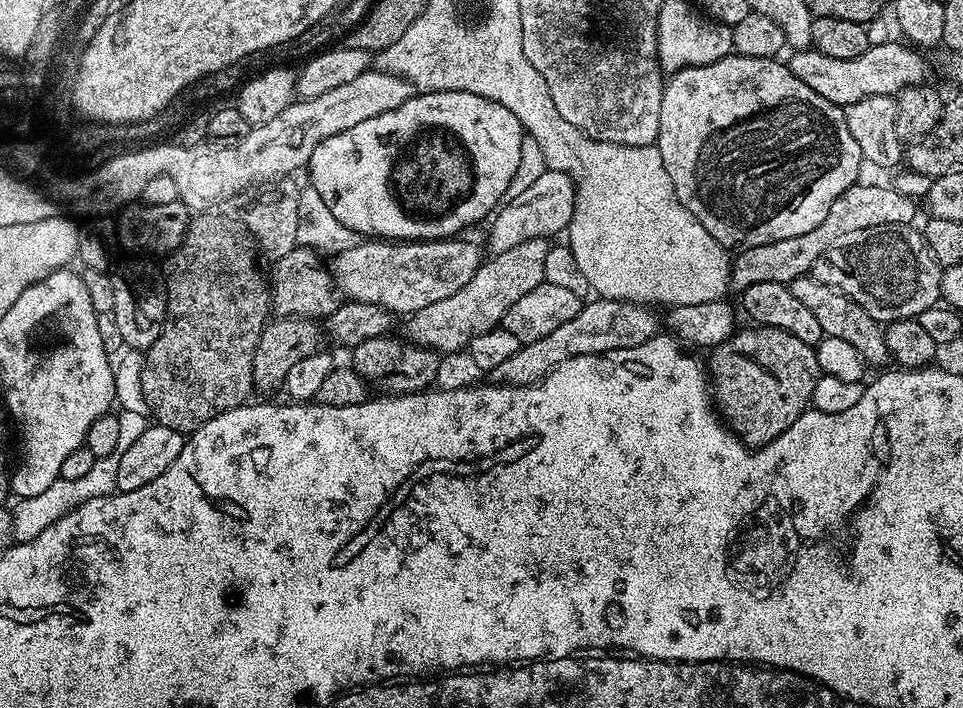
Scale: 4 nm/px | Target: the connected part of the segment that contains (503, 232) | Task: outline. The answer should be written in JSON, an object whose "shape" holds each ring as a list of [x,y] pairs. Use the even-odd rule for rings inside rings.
{"shape":[[[546,170],[542,176],[527,188],[523,193],[509,199],[494,215],[488,236],[490,252],[493,255],[505,253],[524,241],[533,240],[535,237],[544,239],[567,229],[572,221],[574,202],[576,201],[575,180],[560,171]]]}

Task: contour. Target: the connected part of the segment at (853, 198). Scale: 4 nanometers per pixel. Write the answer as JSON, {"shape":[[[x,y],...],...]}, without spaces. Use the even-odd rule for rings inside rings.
{"shape":[[[851,184],[846,191],[830,206],[830,214],[810,230],[810,234],[798,234],[798,238],[782,238],[778,242],[766,242],[762,246],[741,248],[731,261],[732,274],[730,284],[733,289],[743,290],[754,286],[754,282],[778,282],[791,285],[794,278],[809,275],[818,262],[828,254],[831,248],[841,243],[843,236],[852,236],[855,232],[871,233],[886,224],[912,224],[915,221],[917,201],[906,194],[898,194],[891,186],[883,188],[880,184]]]}

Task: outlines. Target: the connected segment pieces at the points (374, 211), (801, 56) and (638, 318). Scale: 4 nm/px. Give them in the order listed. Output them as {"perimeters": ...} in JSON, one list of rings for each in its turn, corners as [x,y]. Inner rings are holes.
{"perimeters":[[[[458,90],[421,91],[406,102],[402,102],[398,110],[386,110],[386,114],[378,114],[378,118],[366,118],[366,122],[358,122],[358,126],[350,126],[350,130],[342,130],[342,134],[334,134],[334,138],[326,138],[326,142],[322,142],[318,150],[314,150],[314,154],[308,159],[306,172],[312,175],[310,184],[314,190],[318,190],[318,194],[322,196],[323,202],[326,202],[326,206],[330,208],[335,218],[350,230],[359,232],[361,237],[383,238],[389,242],[447,240],[459,237],[463,233],[460,232],[463,228],[478,223],[488,211],[487,216],[505,199],[511,179],[518,170],[519,158],[522,155],[522,140],[525,135],[524,127],[518,122],[518,118],[514,118],[514,114],[506,110],[506,106],[498,102],[490,102],[490,98],[482,98],[478,94]]],[[[873,43],[858,58],[830,58],[815,50],[796,50],[786,60],[788,69],[814,94],[822,94],[826,102],[847,106],[867,96],[896,96],[911,84],[923,84],[929,78],[928,64],[907,43],[876,44]]],[[[589,299],[580,312],[570,318],[570,322],[565,322],[563,326],[558,326],[558,330],[546,334],[546,338],[538,338],[538,342],[521,344],[518,354],[513,354],[508,361],[494,366],[490,374],[491,383],[526,388],[529,384],[537,384],[546,379],[554,369],[570,358],[642,346],[661,331],[662,320],[661,317],[660,320],[656,317],[656,312],[655,307],[635,304],[632,300]]]]}

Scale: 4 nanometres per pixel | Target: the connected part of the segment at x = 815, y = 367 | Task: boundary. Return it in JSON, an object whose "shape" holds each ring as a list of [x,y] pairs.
{"shape":[[[763,326],[741,327],[733,332],[730,339],[711,349],[709,360],[706,360],[706,371],[710,377],[710,391],[714,397],[715,407],[725,424],[749,446],[759,446],[774,442],[803,412],[809,411],[814,382],[822,375],[816,349],[813,345],[786,334],[786,330],[765,328]]]}

